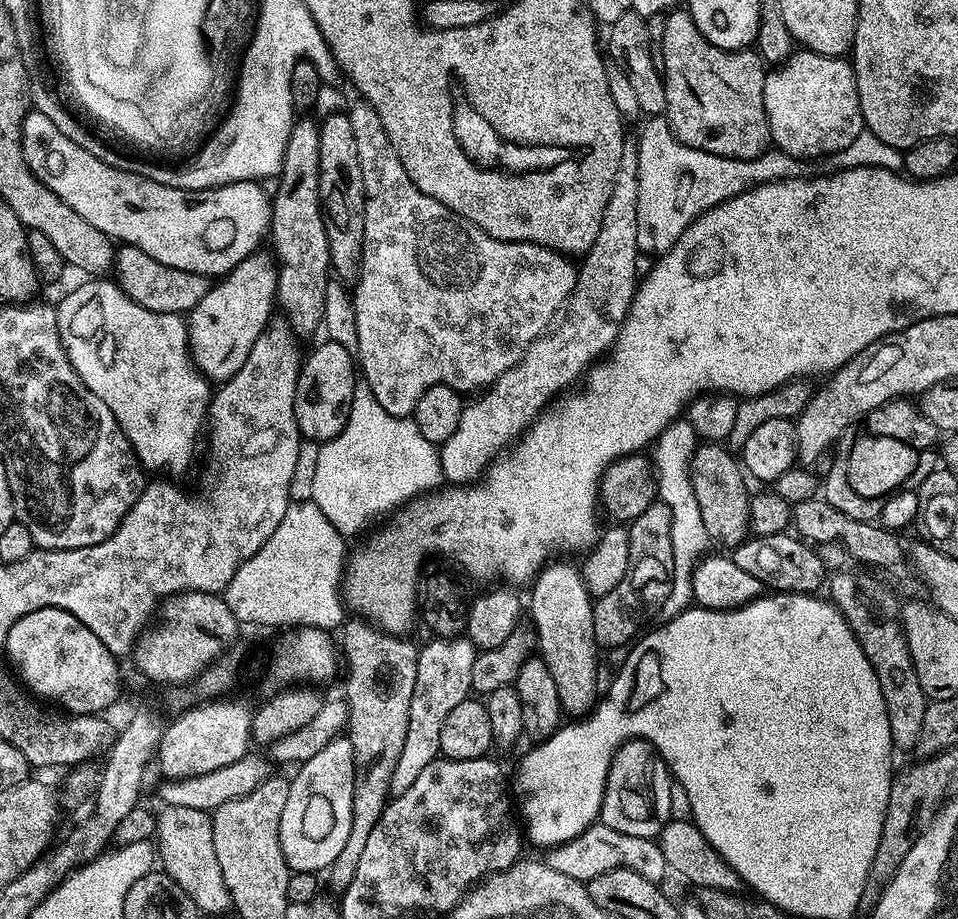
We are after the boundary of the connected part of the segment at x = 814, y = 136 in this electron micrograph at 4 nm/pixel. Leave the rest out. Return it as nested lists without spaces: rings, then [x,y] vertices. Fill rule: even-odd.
[[[807,50],[793,51],[791,56],[765,75],[764,105],[771,143],[779,151],[799,156],[801,160],[833,156],[836,152],[846,150],[846,146],[850,146],[850,142],[854,142],[854,138],[865,131],[856,75],[851,63],[839,56],[823,56]]]

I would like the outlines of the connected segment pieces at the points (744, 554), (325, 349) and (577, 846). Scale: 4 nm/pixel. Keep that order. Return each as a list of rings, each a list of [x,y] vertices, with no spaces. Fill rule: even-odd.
[[[779,532],[769,536],[752,536],[743,540],[737,548],[731,549],[730,555],[734,566],[758,578],[764,583],[765,589],[775,590],[780,594],[816,594],[826,584],[823,555],[796,534]]]
[[[325,339],[312,353],[303,357],[300,365],[300,377],[296,380],[296,397],[294,398],[294,414],[298,422],[298,430],[304,440],[323,442],[333,439],[343,432],[348,417],[350,416],[351,400],[358,383],[358,364],[345,347],[338,342]]]
[[[599,822],[590,825],[572,840],[549,847],[547,852],[547,864],[561,874],[581,882],[598,878],[598,874],[606,874],[610,870],[629,868],[634,870],[634,874],[642,874],[642,878],[660,884],[663,876],[670,872],[666,858],[662,858],[660,845],[653,837],[622,834],[622,830],[610,830],[610,826]]]

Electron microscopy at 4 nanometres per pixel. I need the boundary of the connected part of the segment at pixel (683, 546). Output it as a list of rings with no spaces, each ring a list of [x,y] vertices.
[[[684,418],[673,422],[654,444],[654,449],[656,448],[654,467],[656,482],[659,485],[658,496],[666,506],[670,506],[670,542],[674,546],[672,589],[660,612],[663,619],[672,619],[693,603],[692,577],[695,576],[698,565],[703,561],[710,547],[706,526],[702,523],[702,509],[698,506],[698,498],[694,495],[692,485],[692,457],[695,456],[697,447],[696,432]]]

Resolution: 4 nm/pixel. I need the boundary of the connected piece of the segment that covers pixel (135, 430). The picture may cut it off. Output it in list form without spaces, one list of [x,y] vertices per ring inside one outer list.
[[[88,278],[85,284],[65,294],[64,301],[56,308],[60,341],[78,378],[110,406],[110,414],[114,414],[118,426],[135,448],[141,465],[148,470],[164,468],[191,454],[196,431],[199,428],[201,431],[208,414],[210,384],[190,361],[185,317],[146,310],[146,306],[138,306],[138,302],[131,300],[119,283],[109,280]]]

